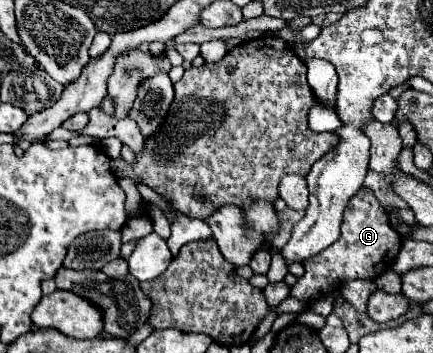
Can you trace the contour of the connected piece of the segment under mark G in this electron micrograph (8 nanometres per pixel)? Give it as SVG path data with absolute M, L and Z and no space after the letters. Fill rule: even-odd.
M361 187L351 201L347 203L343 211L343 223L341 223L341 235L339 239L329 245L327 249L319 251L317 255L303 261L305 275L297 279L297 283L291 287L291 297L303 301L307 309L319 301L323 295L333 295L341 289L343 283L353 279L375 279L377 275L385 273L393 265L393 257L397 257L401 249L401 235L389 225L385 213L379 209L377 197L367 189Z

